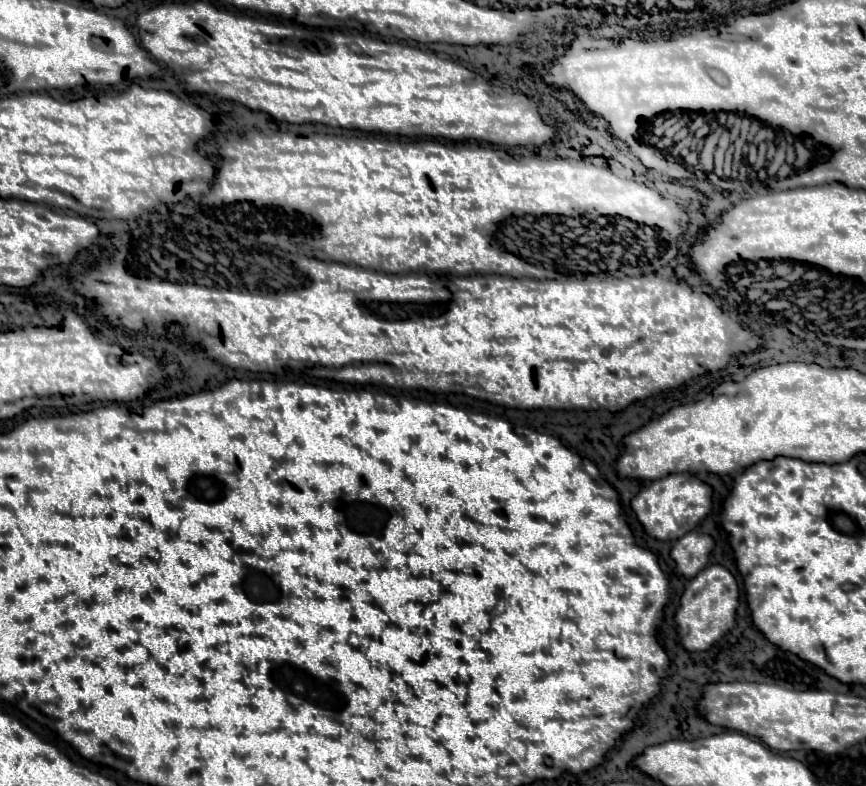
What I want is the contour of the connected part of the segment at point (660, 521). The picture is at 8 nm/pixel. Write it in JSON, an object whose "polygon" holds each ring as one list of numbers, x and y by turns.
{"polygon":[[672,473,664,479,654,479,648,487,644,487,634,499,632,509,638,515,638,521,644,525,650,537,672,541,680,539,688,531,696,529,696,525,710,513,712,509,712,487,704,483,698,475,692,473]]}

